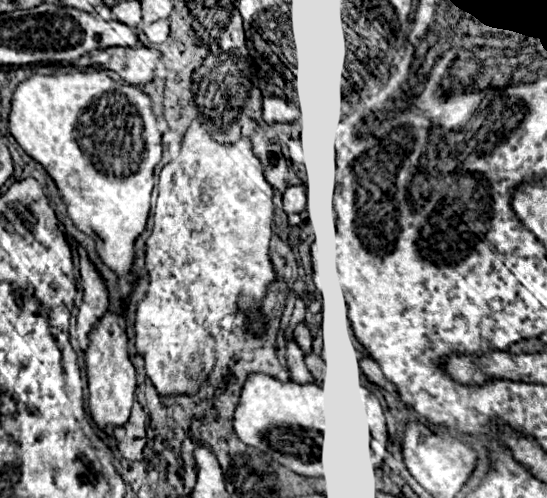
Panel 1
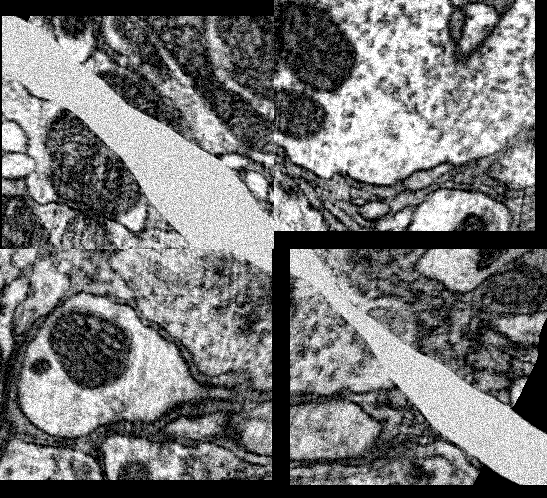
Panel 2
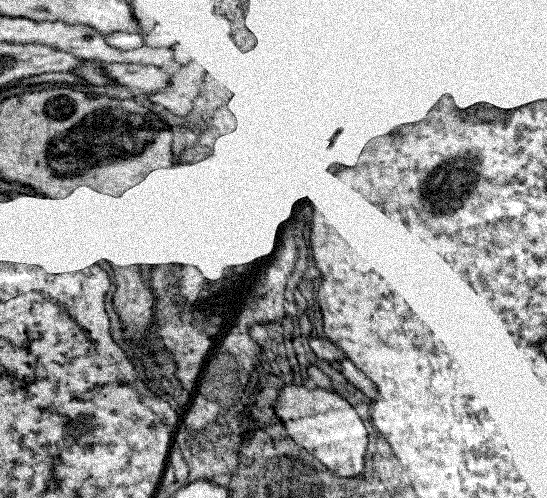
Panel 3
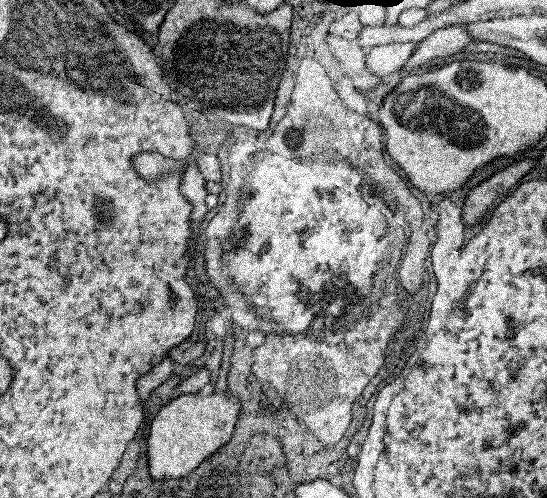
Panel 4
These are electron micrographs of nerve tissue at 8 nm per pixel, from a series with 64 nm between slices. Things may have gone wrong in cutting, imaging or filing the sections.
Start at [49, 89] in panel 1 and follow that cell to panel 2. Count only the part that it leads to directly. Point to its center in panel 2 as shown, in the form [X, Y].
[60, 403]

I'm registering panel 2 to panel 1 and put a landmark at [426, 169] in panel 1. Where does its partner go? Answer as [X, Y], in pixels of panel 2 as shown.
[266, 89]

